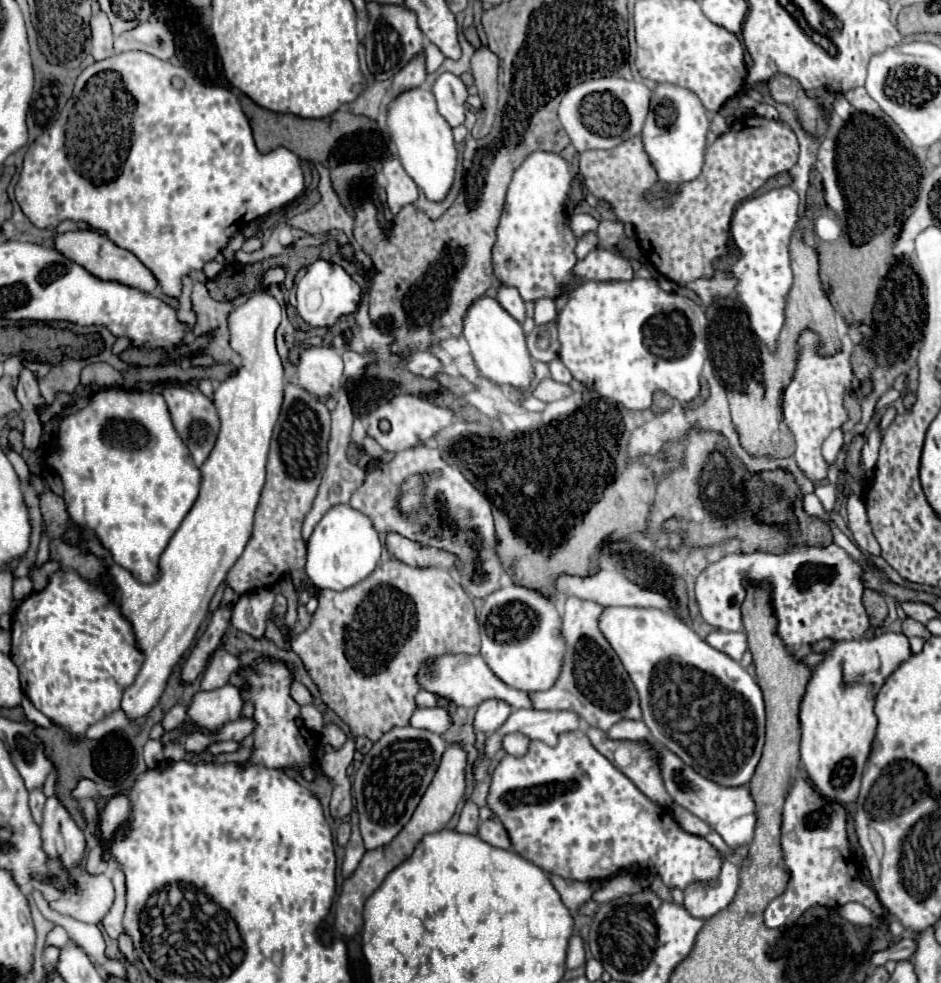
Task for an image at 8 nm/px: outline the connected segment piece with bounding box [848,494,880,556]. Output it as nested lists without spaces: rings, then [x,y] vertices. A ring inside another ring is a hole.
[[[850,494],[850,498],[848,498],[848,526],[854,534],[854,542],[860,546],[860,550],[868,552],[870,556],[880,554],[880,544],[872,534],[872,526],[866,516],[866,506],[864,506],[862,498],[858,498],[856,494]]]

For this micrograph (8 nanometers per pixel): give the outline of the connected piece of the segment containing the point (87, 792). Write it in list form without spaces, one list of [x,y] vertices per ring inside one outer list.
[[[80,780],[78,786],[74,788],[74,798],[82,800],[82,798],[90,798],[96,794],[96,784],[92,780]]]

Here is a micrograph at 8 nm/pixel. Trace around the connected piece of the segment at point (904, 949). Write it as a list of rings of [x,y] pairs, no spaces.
[[[900,940],[896,944],[892,944],[888,950],[882,950],[882,952],[876,952],[870,962],[874,966],[882,966],[884,962],[888,960],[910,960],[914,956],[914,950],[916,950],[916,942],[914,940]]]

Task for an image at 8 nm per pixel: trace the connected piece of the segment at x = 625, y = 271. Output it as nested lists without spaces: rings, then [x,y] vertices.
[[[592,250],[584,260],[578,260],[572,272],[574,280],[632,280],[634,270],[630,260],[610,250]]]

